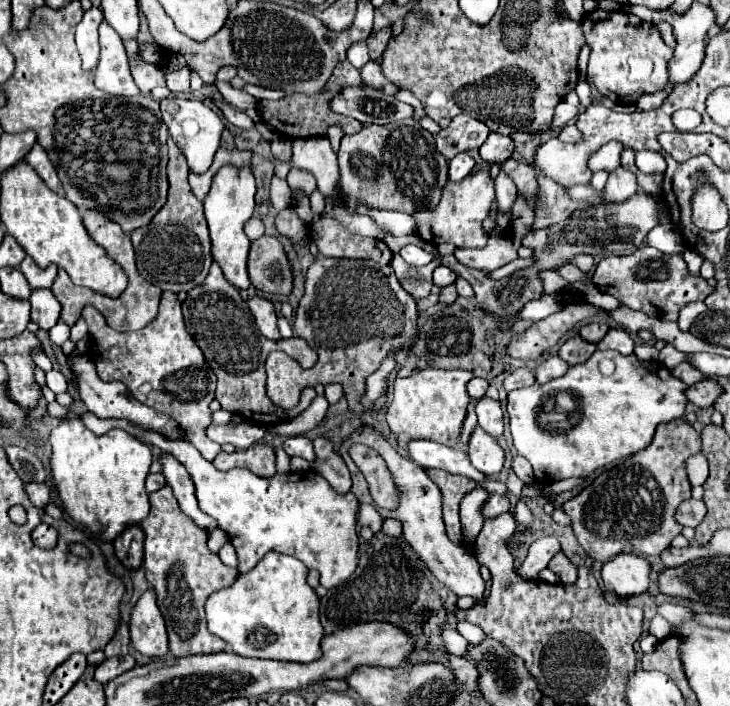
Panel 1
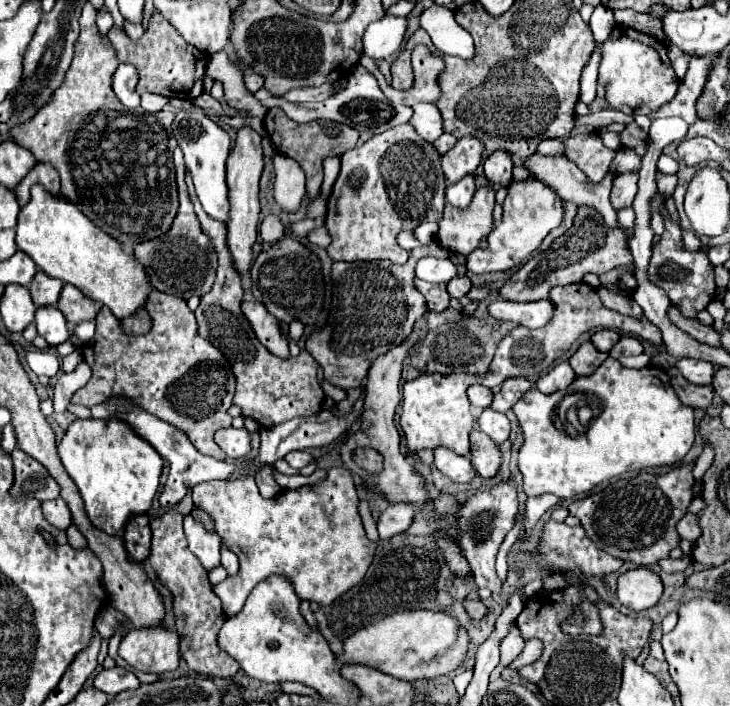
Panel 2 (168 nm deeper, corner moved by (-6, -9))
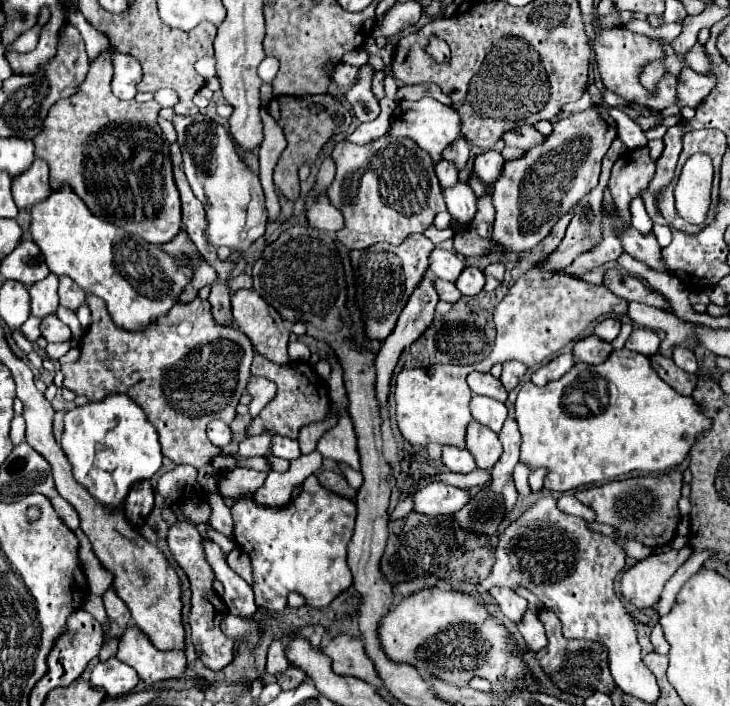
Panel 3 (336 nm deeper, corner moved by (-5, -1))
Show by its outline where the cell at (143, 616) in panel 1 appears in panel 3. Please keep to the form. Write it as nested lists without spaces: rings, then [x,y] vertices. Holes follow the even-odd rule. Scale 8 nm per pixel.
[[[136,625],[128,627],[120,637],[116,657],[130,665],[146,685],[166,679],[182,679],[188,669],[182,651],[158,651]]]

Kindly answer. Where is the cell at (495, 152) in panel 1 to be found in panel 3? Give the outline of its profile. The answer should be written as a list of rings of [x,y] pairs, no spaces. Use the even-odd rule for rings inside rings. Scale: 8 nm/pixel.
[[[484,151],[474,159],[474,171],[480,177],[480,181],[484,181],[486,185],[492,185],[498,175],[502,173],[504,167],[504,159],[498,151]]]

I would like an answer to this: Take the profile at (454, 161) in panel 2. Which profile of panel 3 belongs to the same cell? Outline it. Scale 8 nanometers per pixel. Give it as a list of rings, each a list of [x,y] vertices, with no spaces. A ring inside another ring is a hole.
[[[442,161],[436,165],[436,177],[440,181],[440,187],[448,189],[458,181],[458,169],[450,161]]]

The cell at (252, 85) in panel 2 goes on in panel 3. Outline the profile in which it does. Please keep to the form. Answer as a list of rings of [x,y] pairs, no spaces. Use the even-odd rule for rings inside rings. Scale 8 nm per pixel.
[[[266,57],[258,67],[258,75],[264,83],[272,83],[276,73],[278,73],[278,59],[274,59],[274,57]]]

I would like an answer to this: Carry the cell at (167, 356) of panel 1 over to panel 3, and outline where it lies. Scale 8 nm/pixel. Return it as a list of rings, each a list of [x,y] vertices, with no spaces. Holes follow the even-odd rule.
[[[86,295],[86,303],[92,311],[92,325],[88,327],[86,335],[80,341],[78,361],[60,367],[64,373],[64,387],[76,391],[78,395],[86,395],[90,401],[102,401],[110,393],[130,395],[146,411],[148,421],[158,429],[164,457],[168,457],[174,463],[190,463],[197,469],[197,482],[208,493],[214,507],[210,515],[210,527],[234,541],[234,523],[230,517],[230,509],[217,491],[219,474],[214,471],[214,467],[208,465],[210,459],[218,455],[222,449],[214,447],[208,441],[206,425],[212,419],[224,419],[226,423],[232,423],[232,419],[236,417],[236,405],[250,379],[250,365],[254,357],[254,347],[250,339],[238,329],[216,323],[208,299],[194,299],[190,305],[176,303],[166,317],[160,317],[156,325],[148,327],[142,333],[128,333],[124,329],[118,329],[112,323],[106,311],[106,303],[102,303],[102,299]],[[104,375],[114,379],[110,387],[106,387]]]

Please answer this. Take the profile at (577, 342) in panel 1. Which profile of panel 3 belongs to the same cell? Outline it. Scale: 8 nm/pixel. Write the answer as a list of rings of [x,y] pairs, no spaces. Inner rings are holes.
[[[590,335],[574,345],[574,357],[588,365],[604,363],[612,351],[614,351],[612,343],[606,343],[602,339],[598,339],[596,335]]]

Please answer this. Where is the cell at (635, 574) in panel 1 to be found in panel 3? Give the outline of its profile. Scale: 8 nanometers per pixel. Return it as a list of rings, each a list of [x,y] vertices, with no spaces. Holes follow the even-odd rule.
[[[684,547],[680,551],[656,551],[650,557],[638,561],[622,575],[622,595],[636,607],[654,607],[666,581],[688,559],[688,555],[690,547]]]

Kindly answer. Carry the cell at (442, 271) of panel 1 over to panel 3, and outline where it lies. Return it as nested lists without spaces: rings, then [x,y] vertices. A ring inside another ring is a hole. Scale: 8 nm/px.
[[[466,267],[456,281],[456,287],[462,295],[478,295],[486,283],[484,273],[478,267]]]

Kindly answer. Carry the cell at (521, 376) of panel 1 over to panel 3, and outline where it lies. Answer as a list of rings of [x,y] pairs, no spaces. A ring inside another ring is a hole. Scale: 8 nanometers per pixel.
[[[506,361],[502,365],[502,375],[500,375],[500,381],[502,381],[504,389],[512,391],[520,383],[524,373],[526,373],[526,365],[524,363],[520,363],[520,361]]]

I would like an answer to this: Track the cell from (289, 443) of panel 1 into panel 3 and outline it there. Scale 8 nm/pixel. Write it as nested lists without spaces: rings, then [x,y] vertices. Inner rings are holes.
[[[274,435],[274,443],[272,443],[272,455],[274,457],[282,457],[282,459],[298,459],[300,457],[300,449],[298,449],[298,441],[290,439],[290,437],[282,437],[282,435]]]

